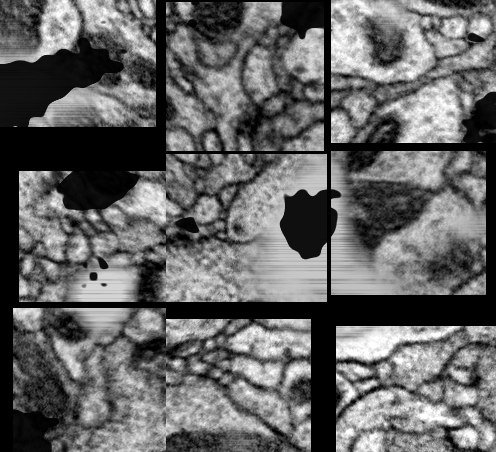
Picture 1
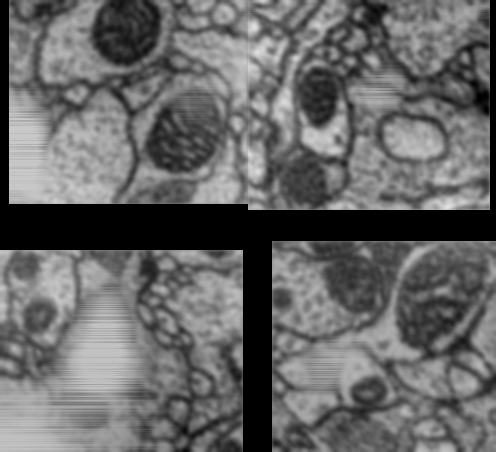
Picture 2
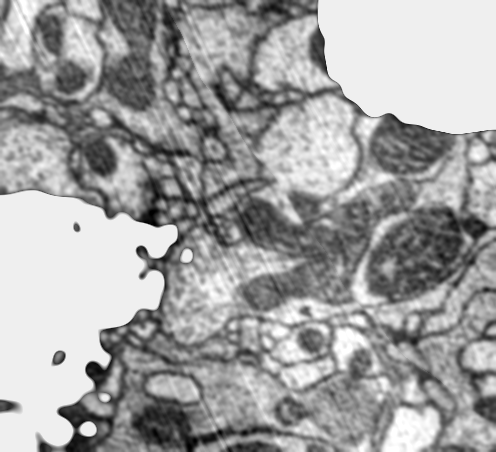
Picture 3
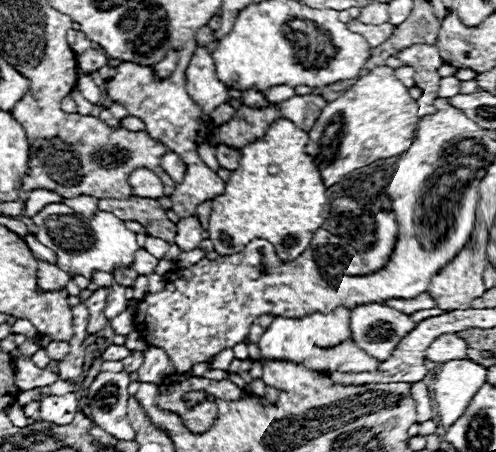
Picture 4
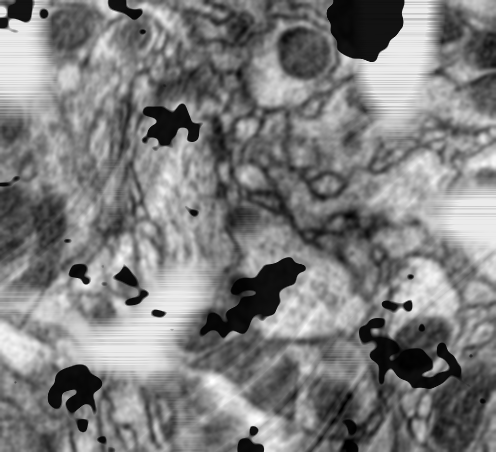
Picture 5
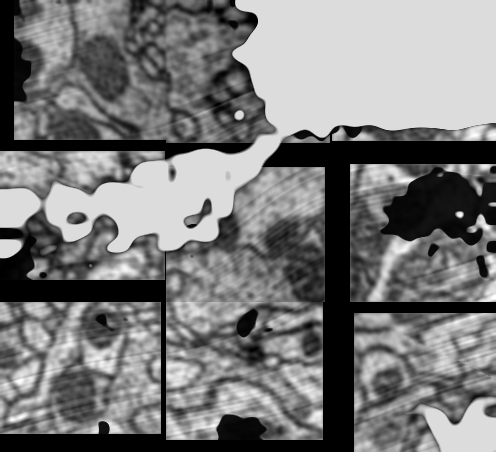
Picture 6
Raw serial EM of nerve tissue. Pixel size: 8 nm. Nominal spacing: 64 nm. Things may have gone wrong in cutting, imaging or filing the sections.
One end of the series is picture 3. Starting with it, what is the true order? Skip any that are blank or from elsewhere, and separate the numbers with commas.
3, 2, 6, 5, 4, 1

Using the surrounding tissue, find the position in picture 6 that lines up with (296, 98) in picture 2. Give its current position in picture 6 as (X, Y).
(82, 331)

